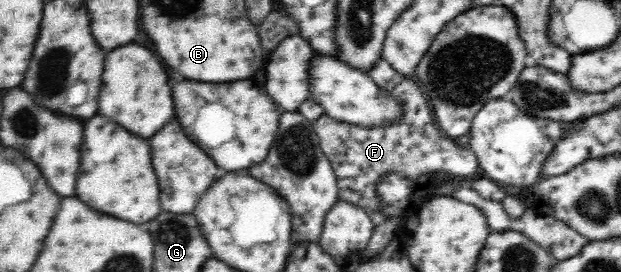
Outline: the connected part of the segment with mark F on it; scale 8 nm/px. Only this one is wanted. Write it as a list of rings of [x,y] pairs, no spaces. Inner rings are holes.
[[[379,57],[366,73],[379,87],[402,101],[404,120],[386,128],[365,129],[337,122],[325,114],[313,121],[312,129],[318,135],[319,149],[334,168],[340,199],[362,207],[377,226],[384,219],[382,199],[378,196],[378,181],[383,179],[384,175],[397,174],[407,179],[418,178],[427,172],[471,175],[480,165],[470,144],[459,147],[440,129],[429,99],[414,76],[395,71],[384,57]]]

